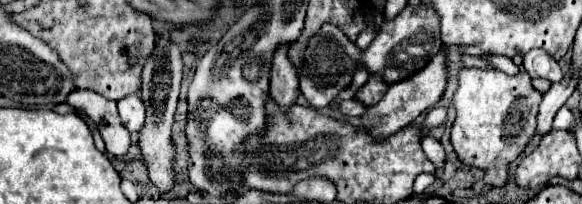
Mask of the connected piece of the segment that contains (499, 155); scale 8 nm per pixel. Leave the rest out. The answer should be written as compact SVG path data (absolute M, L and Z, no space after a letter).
M462 69L454 95L456 121L452 125L452 147L462 165L484 169L488 185L508 183L508 165L524 153L536 133L536 115L542 101L526 71L510 77L498 69Z

